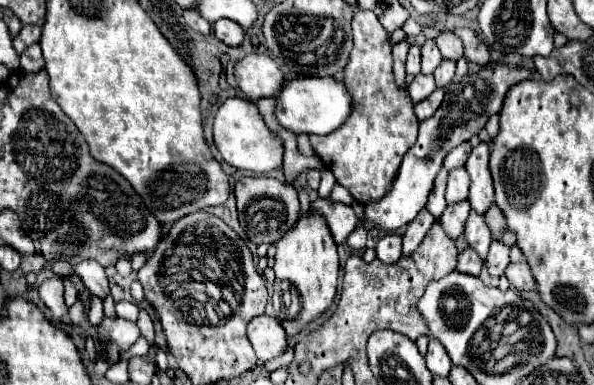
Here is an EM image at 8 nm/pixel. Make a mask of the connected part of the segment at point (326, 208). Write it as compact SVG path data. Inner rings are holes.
M316 199L310 209L314 213L320 213L326 219L326 225L334 237L334 243L340 245L346 241L346 237L362 223L364 229L374 229L370 227L370 223L366 223L366 219L358 219L354 209L342 203L332 203L328 199Z

